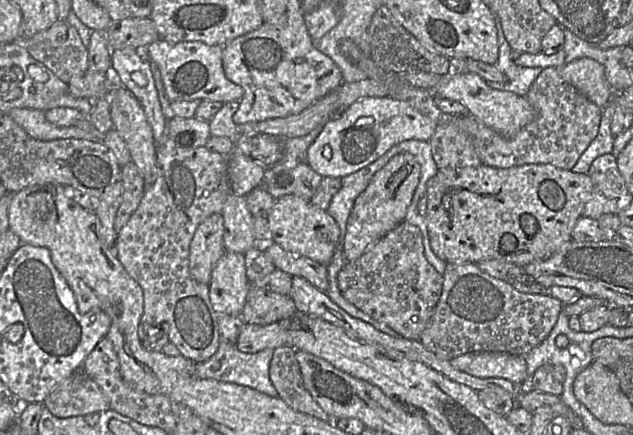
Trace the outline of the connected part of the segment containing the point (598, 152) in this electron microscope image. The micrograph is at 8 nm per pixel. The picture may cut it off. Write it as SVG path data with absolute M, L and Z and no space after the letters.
M613 102L603 108L597 136L581 154L573 168L570 169L572 172L588 174L592 162L597 157L612 152L614 137L611 133L611 119L613 112Z

